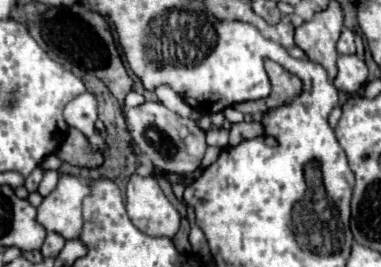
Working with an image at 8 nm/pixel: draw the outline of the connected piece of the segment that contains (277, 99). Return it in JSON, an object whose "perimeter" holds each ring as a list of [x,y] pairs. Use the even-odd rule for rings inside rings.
{"perimeter":[[[264,60],[264,68],[266,68],[266,74],[268,74],[270,82],[272,82],[272,92],[264,100],[266,108],[282,106],[282,104],[290,102],[294,96],[298,96],[302,92],[300,78],[290,74],[290,72],[286,72],[278,62]]]}

